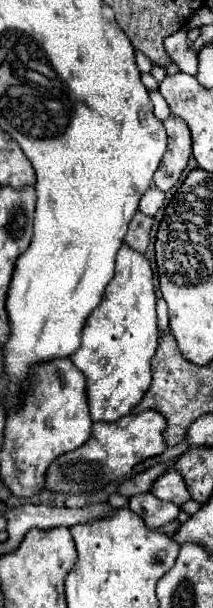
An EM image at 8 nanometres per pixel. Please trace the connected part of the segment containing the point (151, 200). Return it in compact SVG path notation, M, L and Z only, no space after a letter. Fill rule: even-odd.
M150 187L140 199L140 211L148 213L148 215L156 215L156 211L162 207L162 203L164 203L164 193L156 187Z

